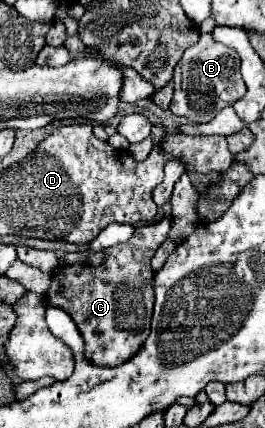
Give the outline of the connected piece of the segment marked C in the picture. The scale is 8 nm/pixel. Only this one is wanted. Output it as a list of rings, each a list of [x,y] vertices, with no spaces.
[[[162,218],[156,224],[136,226],[128,242],[102,252],[104,262],[98,268],[62,264],[52,272],[52,282],[44,298],[50,306],[70,314],[86,342],[86,356],[94,364],[118,366],[132,358],[148,338],[154,306],[154,272],[150,258],[166,240],[170,224],[170,218]]]

